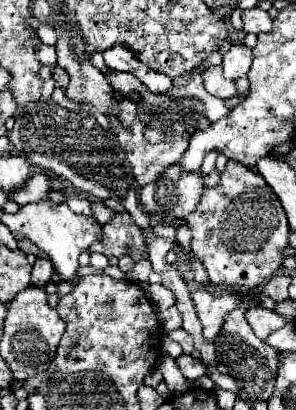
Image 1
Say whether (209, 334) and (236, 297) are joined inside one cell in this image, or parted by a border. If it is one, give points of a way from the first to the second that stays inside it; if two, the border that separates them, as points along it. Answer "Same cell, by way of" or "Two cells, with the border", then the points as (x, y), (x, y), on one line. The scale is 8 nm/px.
Same cell, by way of (212, 327)

